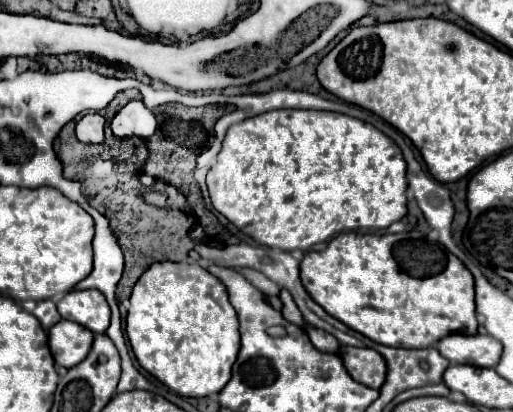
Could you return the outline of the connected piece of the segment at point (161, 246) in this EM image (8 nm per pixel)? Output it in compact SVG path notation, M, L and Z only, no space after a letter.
M137 89L121 91L109 103L107 109L99 111L99 114L107 119L107 137L101 145L83 145L75 139L75 125L81 119L81 114L69 121L59 131L59 135L55 139L55 153L63 161L65 177L81 181L83 193L87 195L89 203L101 215L105 215L109 219L111 229L117 235L117 239L121 243L121 249L125 253L125 271L123 271L123 277L117 285L117 299L119 301L129 299L131 289L137 283L137 279L155 261L165 261L165 259L185 261L187 253L197 243L191 237L191 231L193 231L193 225L195 225L195 215L193 215L191 207L187 205L185 196L182 193L179 193L177 189L173 189L171 185L167 185L164 181L155 180L155 183L149 189L164 192L168 196L168 202L173 206L173 209L155 207L155 205L149 205L143 199L147 189L141 185L139 175L143 173L143 167L149 156L145 140L138 137L117 139L109 129L111 115L115 115L125 103L129 103L133 99L141 99L141 93Z

